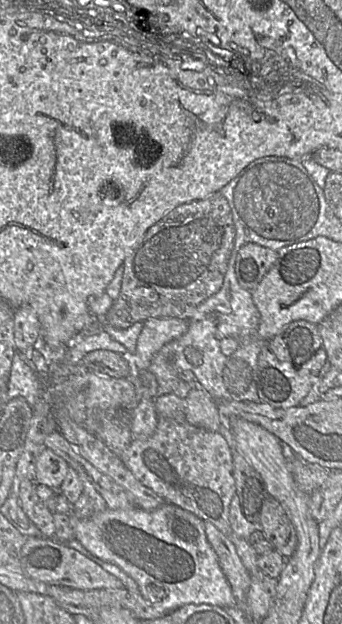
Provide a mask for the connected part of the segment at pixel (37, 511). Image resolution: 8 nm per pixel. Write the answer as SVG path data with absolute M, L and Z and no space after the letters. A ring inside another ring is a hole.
M23 481L19 487L19 502L28 516L41 532L41 537L53 539L55 535L54 514L36 494L35 481Z

